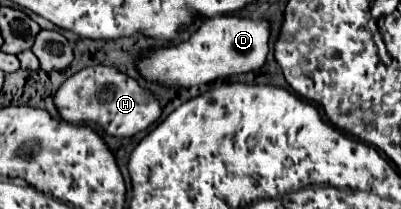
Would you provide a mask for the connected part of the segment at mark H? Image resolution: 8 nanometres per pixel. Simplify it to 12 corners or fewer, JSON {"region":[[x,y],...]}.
{"region":[[86,67],[54,95],[66,123],[132,137],[158,99],[114,67]]}

